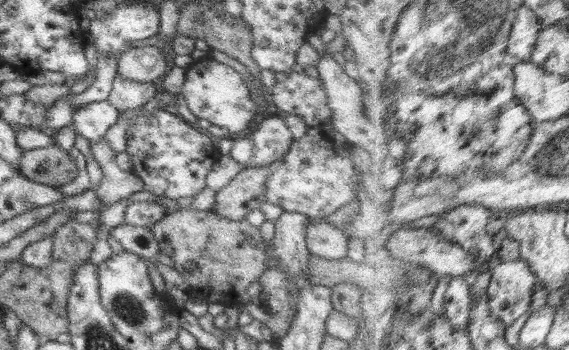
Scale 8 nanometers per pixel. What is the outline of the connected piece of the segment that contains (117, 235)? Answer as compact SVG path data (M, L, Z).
M122 223L108 232L126 251L145 257L157 266L160 244L151 232L151 228L133 227Z

